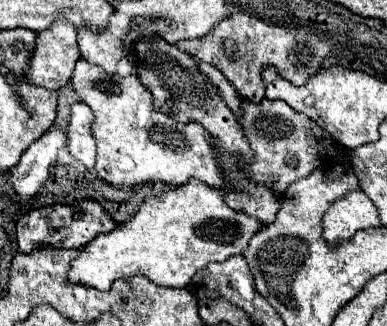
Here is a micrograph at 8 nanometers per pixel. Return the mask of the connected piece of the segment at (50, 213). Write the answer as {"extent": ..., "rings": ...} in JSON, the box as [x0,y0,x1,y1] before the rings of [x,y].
{"extent":[18,200,120,254],"rings":[[[78,200],[74,204],[52,204],[26,212],[18,224],[18,250],[28,254],[44,244],[52,244],[56,248],[82,248],[98,234],[106,234],[116,230],[120,224],[114,222],[110,212],[96,200]]]}

